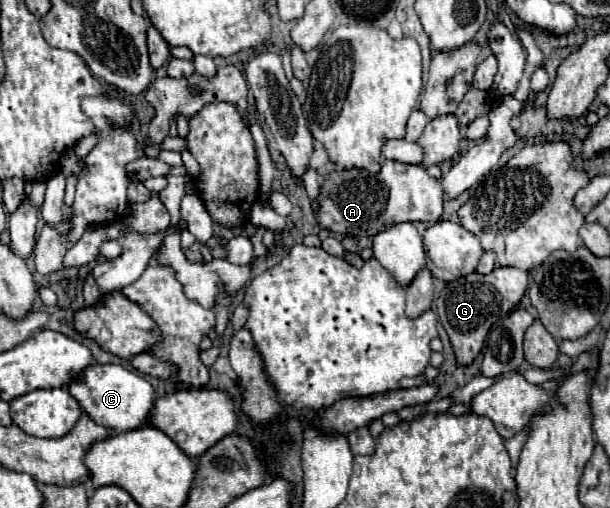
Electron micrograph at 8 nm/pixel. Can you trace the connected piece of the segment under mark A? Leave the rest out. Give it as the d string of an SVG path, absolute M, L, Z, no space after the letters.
M384 161L382 169L374 175L364 169L336 169L332 171L318 195L318 223L322 229L338 235L374 237L376 233L390 229L398 223L428 223L438 221L442 215L442 187L438 179L432 179L420 165L404 165L396 161Z

